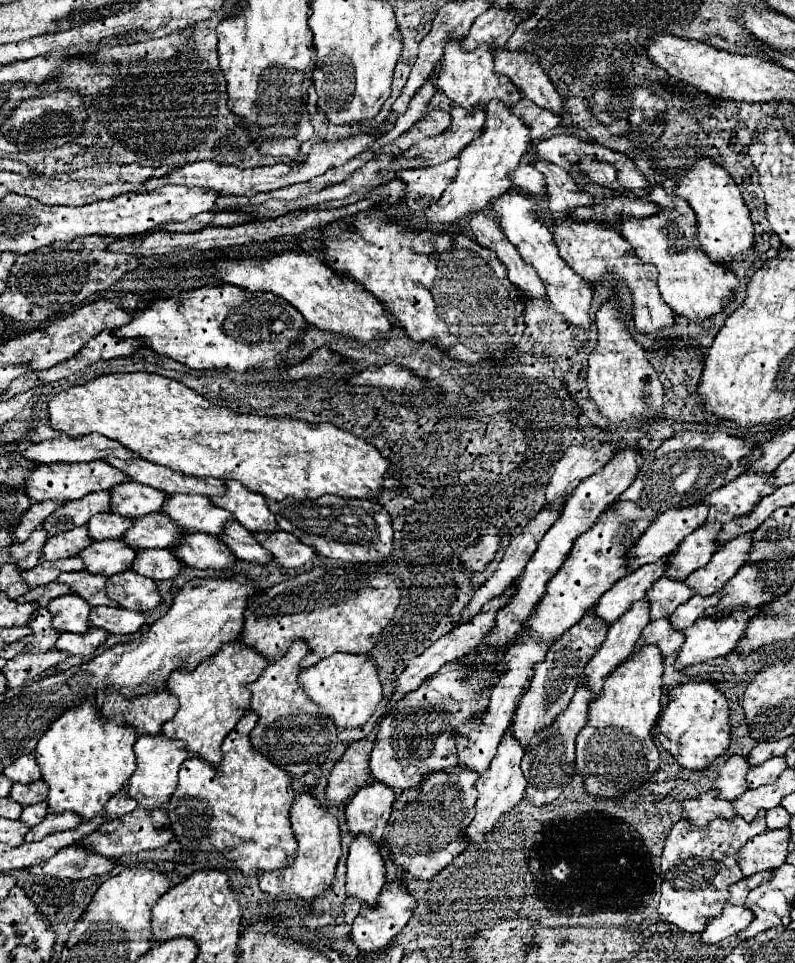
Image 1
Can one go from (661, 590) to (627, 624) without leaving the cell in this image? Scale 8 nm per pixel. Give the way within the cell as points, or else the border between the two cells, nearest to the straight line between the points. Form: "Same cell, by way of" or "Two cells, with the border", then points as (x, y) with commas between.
Two cells, with the border (646, 596), (649, 599), (651, 606), (651, 620)

